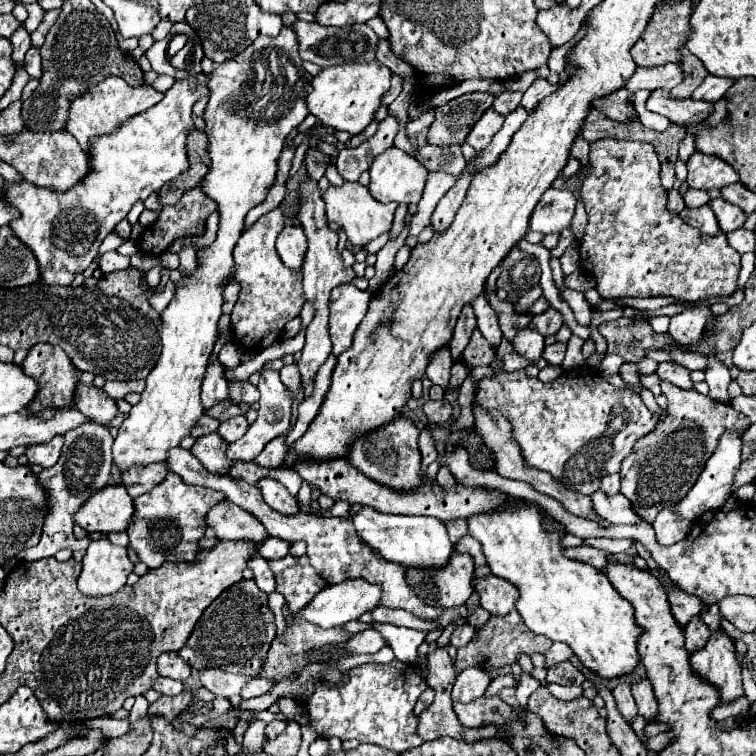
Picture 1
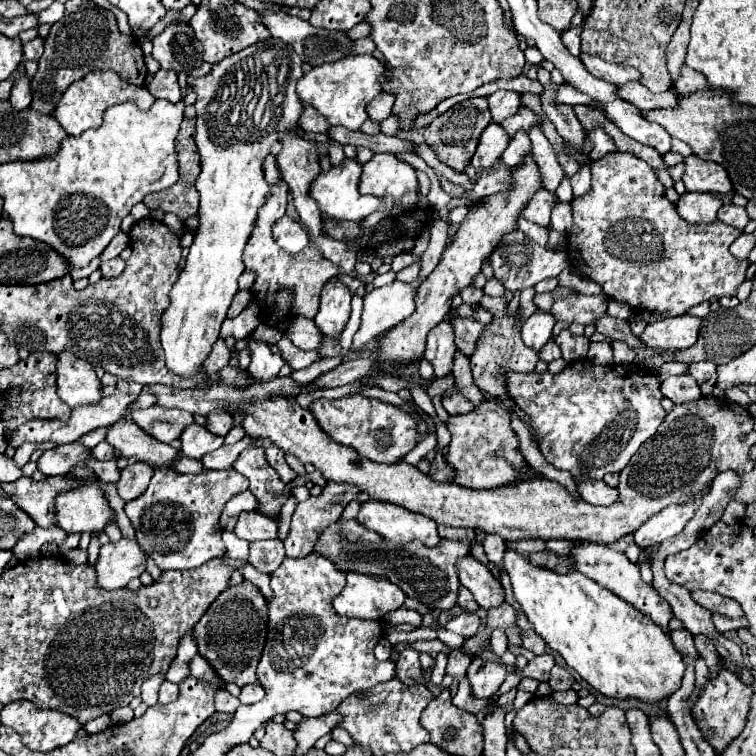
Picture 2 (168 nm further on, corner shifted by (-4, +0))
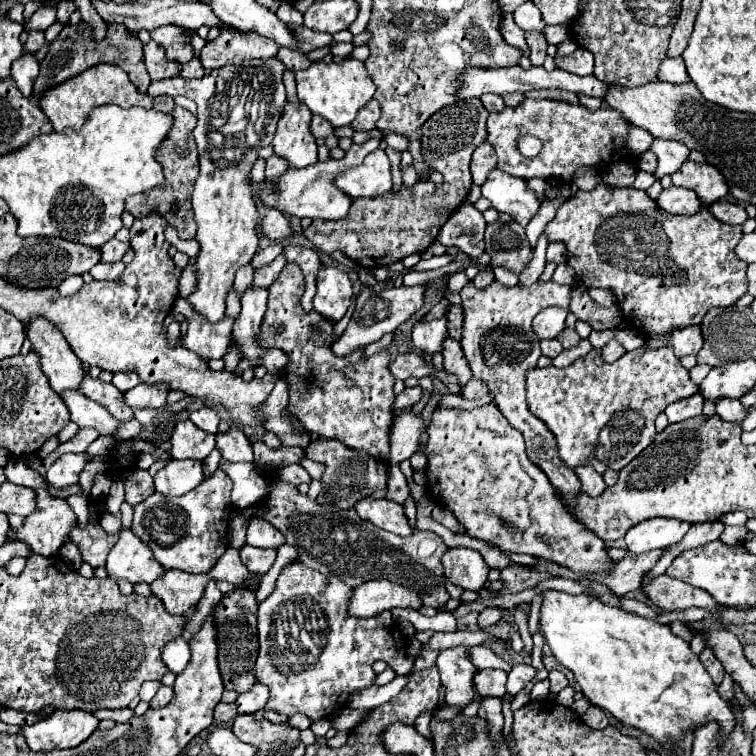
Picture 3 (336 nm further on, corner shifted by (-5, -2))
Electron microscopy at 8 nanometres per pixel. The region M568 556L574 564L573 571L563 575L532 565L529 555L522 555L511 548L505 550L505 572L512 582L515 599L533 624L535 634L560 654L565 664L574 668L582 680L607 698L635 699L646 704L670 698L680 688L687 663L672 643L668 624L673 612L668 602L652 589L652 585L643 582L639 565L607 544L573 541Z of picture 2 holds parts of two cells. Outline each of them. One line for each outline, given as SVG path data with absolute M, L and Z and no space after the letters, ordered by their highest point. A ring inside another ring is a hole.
M573 541L573 546L568 554L573 562L573 571L584 574L590 580L594 580L600 584L602 588L606 588L610 592L619 596L624 602L634 606L636 610L640 610L646 616L649 616L653 622L662 627L662 630L669 632L668 624L673 617L673 612L666 600L652 589L652 585L643 582L640 577L639 565L630 562L627 556L618 550L612 550L607 544Z
M511 548L505 550L503 564L505 572L507 572L510 582L512 582L511 585L515 599L528 617L528 621L533 624L535 634L540 636L549 648L560 654L561 658L566 662L565 664L572 669L574 668L582 680L586 680L598 693L612 699L635 699L645 702L646 704L656 704L657 702L659 703L664 699L670 698L670 696L676 692L676 689L680 688L687 667L687 663L684 662L684 656L677 650L676 645L672 643L671 633L662 630L662 627L653 622L649 616L646 616L646 614L643 614L640 610L636 610L634 606L628 604L628 602L624 602L619 596L606 590L606 588L602 588L600 584L597 584L594 580L590 580L590 578L587 578L580 572L570 571L563 575L556 573L556 571L545 570L544 567L532 565L531 562L529 562L529 555L522 555L519 551L511 550Z

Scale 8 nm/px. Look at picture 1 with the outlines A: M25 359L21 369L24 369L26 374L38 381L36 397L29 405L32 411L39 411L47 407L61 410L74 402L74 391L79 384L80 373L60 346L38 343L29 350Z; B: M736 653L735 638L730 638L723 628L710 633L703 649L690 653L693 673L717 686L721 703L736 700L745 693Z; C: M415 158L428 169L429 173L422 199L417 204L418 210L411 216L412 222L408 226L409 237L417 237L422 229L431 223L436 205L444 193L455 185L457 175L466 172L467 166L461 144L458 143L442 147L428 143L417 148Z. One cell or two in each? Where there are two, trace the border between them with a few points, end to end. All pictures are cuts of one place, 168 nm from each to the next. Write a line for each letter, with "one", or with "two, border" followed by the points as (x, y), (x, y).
A: one
B: one
C: two, border (429, 172), (442, 169), (456, 175)

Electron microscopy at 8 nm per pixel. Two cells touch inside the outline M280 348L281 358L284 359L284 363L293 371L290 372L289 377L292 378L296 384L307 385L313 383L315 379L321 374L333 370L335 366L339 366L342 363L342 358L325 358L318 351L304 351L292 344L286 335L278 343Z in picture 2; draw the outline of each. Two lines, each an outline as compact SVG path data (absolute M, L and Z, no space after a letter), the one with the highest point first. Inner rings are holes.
M286 335L278 343L278 348L280 348L281 358L284 359L284 363L293 370L299 370L307 368L308 365L316 363L322 359L325 359L318 351L304 351L292 344Z
M326 357L316 363L312 363L312 365L308 365L307 368L293 370L290 372L289 377L291 377L296 384L307 385L308 383L313 383L321 374L325 374L325 372L333 370L335 366L339 366L342 361L344 361L342 358Z

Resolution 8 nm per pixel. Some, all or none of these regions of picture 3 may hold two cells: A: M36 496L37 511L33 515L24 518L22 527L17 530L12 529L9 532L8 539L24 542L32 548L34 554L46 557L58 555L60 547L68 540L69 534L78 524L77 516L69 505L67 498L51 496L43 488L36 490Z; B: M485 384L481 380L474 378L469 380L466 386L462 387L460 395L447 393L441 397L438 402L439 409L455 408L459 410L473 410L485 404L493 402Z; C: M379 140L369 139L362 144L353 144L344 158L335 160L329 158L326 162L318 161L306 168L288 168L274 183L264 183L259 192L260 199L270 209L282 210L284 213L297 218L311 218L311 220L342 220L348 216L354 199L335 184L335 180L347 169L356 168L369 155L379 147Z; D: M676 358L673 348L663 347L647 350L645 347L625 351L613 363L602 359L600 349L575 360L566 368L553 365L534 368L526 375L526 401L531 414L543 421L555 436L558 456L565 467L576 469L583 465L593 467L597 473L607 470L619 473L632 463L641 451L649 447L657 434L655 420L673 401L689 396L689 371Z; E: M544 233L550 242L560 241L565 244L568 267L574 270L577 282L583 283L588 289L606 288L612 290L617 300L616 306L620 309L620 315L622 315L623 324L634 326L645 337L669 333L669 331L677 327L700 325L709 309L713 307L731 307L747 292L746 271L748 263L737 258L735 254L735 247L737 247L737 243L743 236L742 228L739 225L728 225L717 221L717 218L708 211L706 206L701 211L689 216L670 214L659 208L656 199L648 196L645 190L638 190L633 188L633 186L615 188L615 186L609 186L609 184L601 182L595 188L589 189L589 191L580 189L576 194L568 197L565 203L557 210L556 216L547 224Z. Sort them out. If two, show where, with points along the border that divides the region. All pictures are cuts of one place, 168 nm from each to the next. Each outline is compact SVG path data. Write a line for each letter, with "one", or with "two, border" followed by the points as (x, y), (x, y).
A: one
B: two, border (487, 393), (476, 399), (464, 399), (459, 395)
C: one
D: one
E: one

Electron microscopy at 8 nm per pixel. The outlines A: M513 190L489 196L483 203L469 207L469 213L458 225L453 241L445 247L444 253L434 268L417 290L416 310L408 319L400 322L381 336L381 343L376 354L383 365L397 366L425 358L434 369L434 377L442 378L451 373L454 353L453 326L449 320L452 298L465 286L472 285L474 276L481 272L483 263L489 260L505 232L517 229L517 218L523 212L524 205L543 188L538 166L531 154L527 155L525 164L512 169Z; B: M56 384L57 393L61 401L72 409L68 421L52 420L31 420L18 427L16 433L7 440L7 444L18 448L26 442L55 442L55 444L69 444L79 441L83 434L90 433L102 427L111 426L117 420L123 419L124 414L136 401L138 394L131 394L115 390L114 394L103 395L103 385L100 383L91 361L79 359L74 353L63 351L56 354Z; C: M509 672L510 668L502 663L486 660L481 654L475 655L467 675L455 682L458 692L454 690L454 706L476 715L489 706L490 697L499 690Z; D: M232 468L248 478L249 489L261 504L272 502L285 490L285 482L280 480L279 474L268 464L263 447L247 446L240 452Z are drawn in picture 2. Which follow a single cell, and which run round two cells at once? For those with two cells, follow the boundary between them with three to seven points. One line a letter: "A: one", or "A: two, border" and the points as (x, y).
A: two, border (448, 319), (440, 321), (427, 334), (423, 357)
B: two, border (103, 396), (93, 404), (76, 405), (72, 409)
C: two, border (466, 676), (471, 691), (477, 697), (488, 699)
D: one

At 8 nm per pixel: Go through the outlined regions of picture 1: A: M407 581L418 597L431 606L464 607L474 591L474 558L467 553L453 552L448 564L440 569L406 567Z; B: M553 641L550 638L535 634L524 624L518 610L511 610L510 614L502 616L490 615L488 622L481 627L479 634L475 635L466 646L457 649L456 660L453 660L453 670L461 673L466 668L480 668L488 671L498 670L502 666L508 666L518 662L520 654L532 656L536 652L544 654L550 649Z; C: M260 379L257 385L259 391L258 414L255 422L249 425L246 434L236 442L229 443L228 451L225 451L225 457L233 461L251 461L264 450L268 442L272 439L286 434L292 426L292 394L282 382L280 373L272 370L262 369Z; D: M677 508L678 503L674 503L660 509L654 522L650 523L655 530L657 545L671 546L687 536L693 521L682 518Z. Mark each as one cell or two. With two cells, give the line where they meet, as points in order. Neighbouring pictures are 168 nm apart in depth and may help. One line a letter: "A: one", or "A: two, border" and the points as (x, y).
A: one
B: one
C: one
D: one

